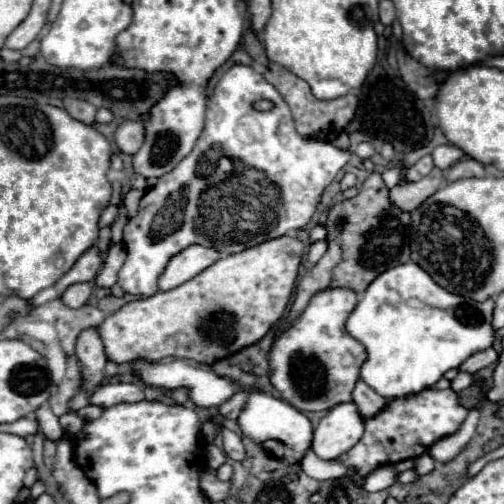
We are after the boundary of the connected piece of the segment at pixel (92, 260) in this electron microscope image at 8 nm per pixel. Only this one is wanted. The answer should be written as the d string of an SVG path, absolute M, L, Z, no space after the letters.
M91 247L89 251L85 251L79 261L71 267L71 271L67 271L57 283L55 283L55 289L59 293L59 297L65 293L65 289L73 283L85 283L85 281L93 281L97 271L101 267L101 255L95 247Z

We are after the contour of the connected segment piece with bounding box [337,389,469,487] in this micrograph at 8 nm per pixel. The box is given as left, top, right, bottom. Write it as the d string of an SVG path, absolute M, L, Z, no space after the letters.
M425 389L417 395L391 399L385 409L365 419L363 439L337 461L347 467L347 479L361 487L363 471L373 473L381 465L391 465L423 455L435 441L453 435L465 421L467 413L469 409L459 403L459 395L453 389Z

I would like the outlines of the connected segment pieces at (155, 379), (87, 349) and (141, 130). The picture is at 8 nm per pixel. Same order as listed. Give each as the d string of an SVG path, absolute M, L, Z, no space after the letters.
M137 359L131 363L131 371L145 387L155 387L161 391L175 391L179 387L185 387L189 391L189 399L197 407L219 407L221 403L225 403L227 399L231 399L235 393L241 391L241 387L233 379L217 375L209 365L191 365L185 359L171 359L169 363Z
M87 327L85 331L79 333L77 343L75 343L75 355L81 363L85 363L85 373L83 373L83 381L85 381L85 393L91 395L93 389L97 385L101 385L103 381L103 369L107 365L107 357L105 357L105 349L101 343L101 337L97 333L97 327Z
M141 119L125 121L123 125L119 125L119 129L115 133L115 141L117 141L119 149L123 153L131 153L131 155L141 147L143 139L145 139L145 125Z

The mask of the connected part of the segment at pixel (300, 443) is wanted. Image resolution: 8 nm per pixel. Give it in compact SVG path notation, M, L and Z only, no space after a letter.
M249 389L247 405L241 411L237 423L243 431L243 435L247 435L259 447L259 451L263 451L265 455L271 455L287 465L299 465L303 461L305 453L311 449L311 441L313 441L311 421L305 417L305 413L297 411L293 405L289 405L287 401L283 401L281 397L277 397L273 393L267 395L263 391Z

